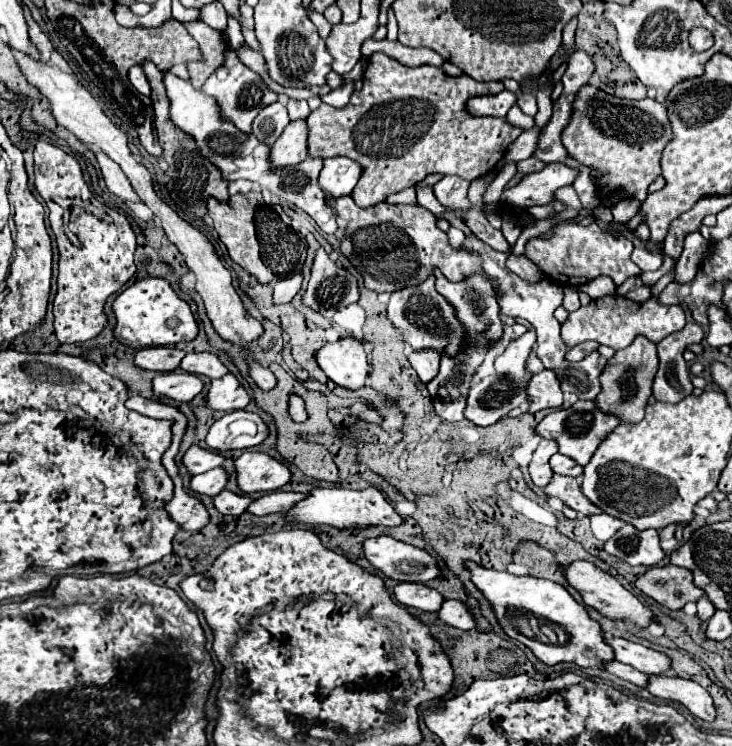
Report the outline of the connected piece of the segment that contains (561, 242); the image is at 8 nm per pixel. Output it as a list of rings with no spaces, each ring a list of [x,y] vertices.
[[[559,222],[555,226],[555,230],[557,232],[551,240],[531,238],[525,246],[525,256],[529,260],[533,260],[545,272],[547,278],[559,282],[561,286],[579,288],[601,274],[611,276],[615,284],[621,284],[621,282],[625,282],[625,278],[641,274],[641,270],[631,260],[633,244],[629,238],[615,234],[607,228],[601,228],[597,222],[593,222],[589,226]]]

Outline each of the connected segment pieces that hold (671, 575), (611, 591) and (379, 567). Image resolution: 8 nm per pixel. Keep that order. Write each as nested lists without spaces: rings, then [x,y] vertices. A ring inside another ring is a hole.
[[[673,564],[649,568],[637,578],[635,588],[669,610],[681,610],[687,602],[697,602],[703,596],[693,584],[693,574],[687,568],[677,568]]]
[[[571,562],[567,566],[561,566],[561,570],[563,570],[563,576],[567,578],[569,586],[573,586],[581,594],[583,602],[587,606],[595,608],[599,614],[613,618],[613,620],[631,620],[641,628],[647,628],[649,622],[653,622],[651,610],[645,608],[629,590],[625,590],[617,578],[609,576],[607,572],[599,570],[597,566],[593,566],[589,562]]]
[[[391,536],[367,538],[363,552],[375,572],[397,582],[427,582],[439,576],[437,560],[429,552]]]

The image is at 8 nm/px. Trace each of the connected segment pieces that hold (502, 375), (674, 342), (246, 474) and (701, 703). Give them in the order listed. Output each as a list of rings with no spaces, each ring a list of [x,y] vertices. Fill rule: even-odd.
[[[525,332],[523,336],[515,338],[501,356],[497,356],[495,360],[495,374],[487,376],[485,380],[481,380],[477,386],[473,386],[469,390],[467,396],[467,408],[465,408],[465,418],[471,420],[475,426],[491,426],[497,420],[501,420],[503,416],[507,416],[513,408],[521,406],[525,402],[525,384],[531,378],[525,372],[525,360],[531,352],[531,348],[535,346],[535,332]]]
[[[689,322],[689,324],[685,324],[685,328],[669,334],[667,338],[663,338],[657,344],[659,372],[653,382],[653,396],[659,402],[677,404],[679,400],[683,400],[685,396],[691,394],[693,386],[691,386],[687,366],[683,364],[685,362],[683,352],[685,352],[687,344],[701,342],[703,336],[705,336],[705,332],[701,330],[701,326],[695,322]]]
[[[249,450],[235,460],[235,476],[243,494],[273,492],[283,488],[291,478],[289,468],[281,460]]]
[[[649,676],[645,688],[649,694],[661,700],[671,700],[687,706],[687,710],[701,720],[711,722],[715,718],[715,706],[709,692],[693,680],[677,676]]]

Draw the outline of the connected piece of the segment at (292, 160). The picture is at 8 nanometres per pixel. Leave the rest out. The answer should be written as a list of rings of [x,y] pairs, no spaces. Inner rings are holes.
[[[303,120],[291,122],[283,130],[279,140],[271,146],[271,152],[269,152],[271,168],[281,170],[281,168],[289,168],[305,160],[307,158],[305,140],[307,140],[307,122]]]

